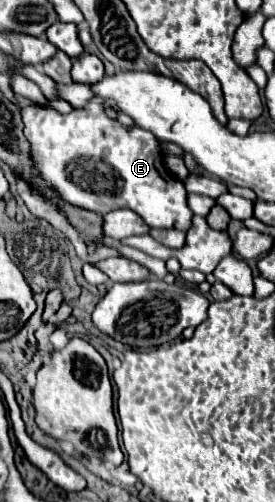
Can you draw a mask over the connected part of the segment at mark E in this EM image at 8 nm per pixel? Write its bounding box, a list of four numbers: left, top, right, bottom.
[22,98,194,232]

